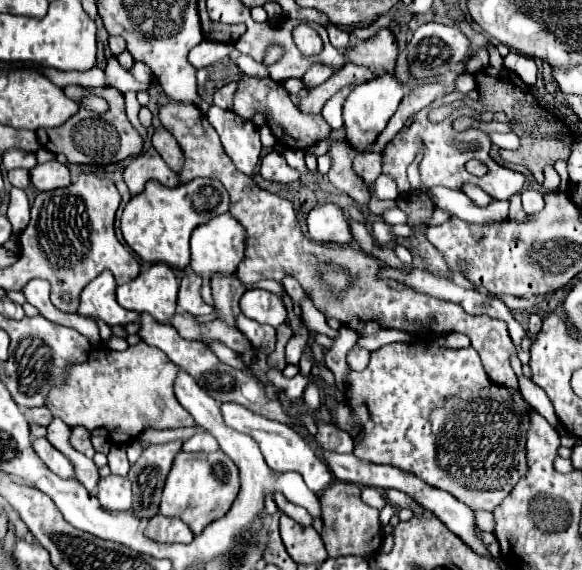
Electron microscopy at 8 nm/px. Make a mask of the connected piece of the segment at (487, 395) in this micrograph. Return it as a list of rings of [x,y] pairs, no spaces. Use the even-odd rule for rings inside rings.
[[[394,342],[384,345],[382,349],[370,353],[370,363],[364,371],[350,371],[348,373],[348,389],[346,389],[346,401],[350,405],[350,409],[354,411],[356,423],[360,425],[360,429],[364,431],[364,439],[362,443],[354,449],[356,457],[362,457],[366,461],[378,463],[378,465],[390,465],[390,467],[398,467],[406,473],[414,473],[418,479],[426,481],[428,485],[436,487],[436,489],[444,489],[448,491],[452,497],[456,497],[458,501],[466,503],[470,509],[484,509],[484,511],[494,511],[504,499],[506,495],[514,489],[514,485],[518,483],[518,479],[522,479],[528,471],[528,461],[526,461],[526,433],[530,427],[530,405],[520,397],[520,393],[516,389],[510,387],[502,387],[496,385],[488,379],[478,353],[468,347],[468,349],[444,349],[433,344],[429,345],[412,345],[410,343]]]

